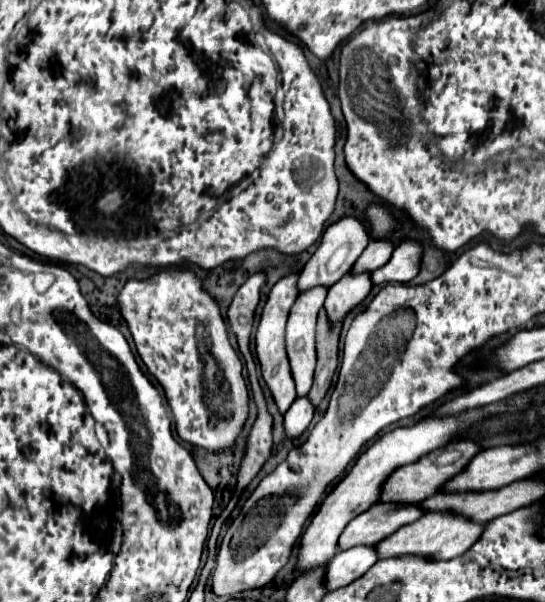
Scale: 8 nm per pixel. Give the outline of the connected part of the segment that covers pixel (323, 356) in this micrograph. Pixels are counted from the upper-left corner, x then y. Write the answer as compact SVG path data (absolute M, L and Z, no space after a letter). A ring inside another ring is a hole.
M320 310L318 314L318 328L316 328L316 352L318 352L318 366L314 374L314 384L310 390L310 400L314 406L320 404L320 400L326 396L332 376L338 366L338 338L340 338L342 322L332 324L328 320L326 310Z

